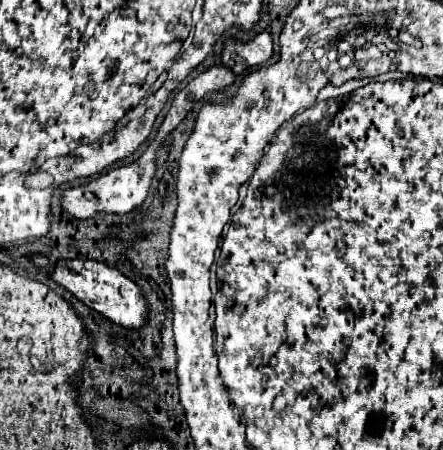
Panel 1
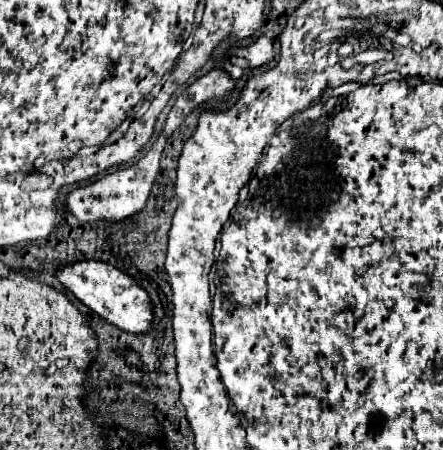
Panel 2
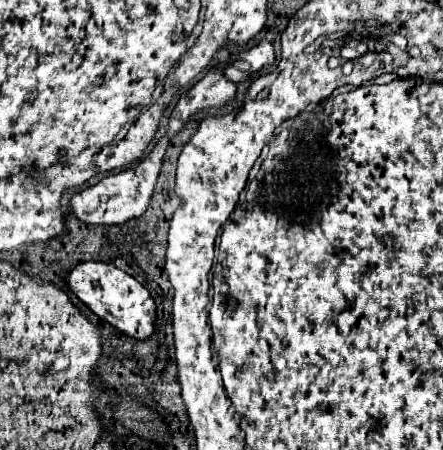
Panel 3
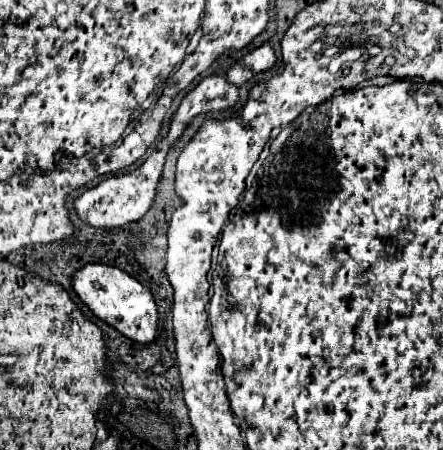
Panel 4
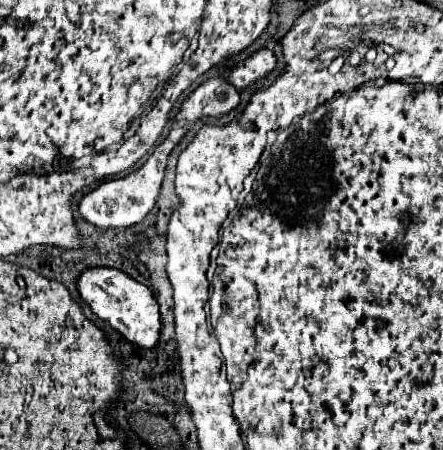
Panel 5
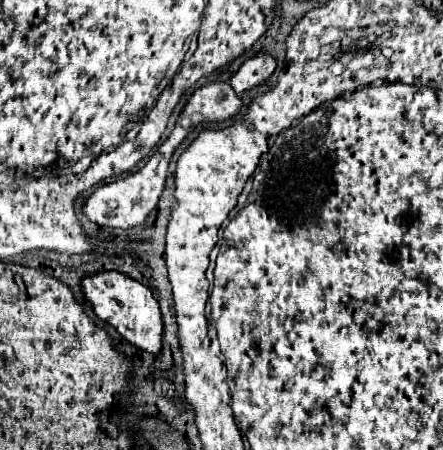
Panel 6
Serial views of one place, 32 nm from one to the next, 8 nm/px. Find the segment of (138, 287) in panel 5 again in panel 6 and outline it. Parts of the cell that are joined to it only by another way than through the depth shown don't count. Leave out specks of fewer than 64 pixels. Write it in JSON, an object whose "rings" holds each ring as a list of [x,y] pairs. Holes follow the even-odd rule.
{"rings":[[[102,272],[102,274],[94,274],[94,276],[86,276],[82,280],[82,288],[84,288],[86,298],[92,302],[98,318],[112,324],[136,348],[146,350],[150,354],[160,354],[162,334],[164,334],[162,314],[160,314],[160,306],[158,306],[156,298],[152,296],[152,292],[146,286],[142,286],[140,282],[128,278],[120,272]]]}

